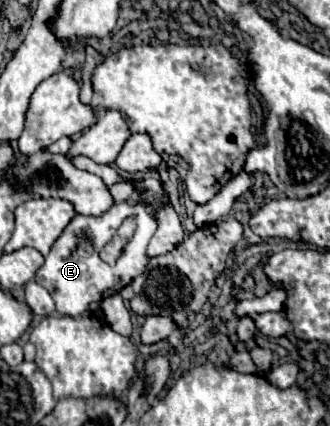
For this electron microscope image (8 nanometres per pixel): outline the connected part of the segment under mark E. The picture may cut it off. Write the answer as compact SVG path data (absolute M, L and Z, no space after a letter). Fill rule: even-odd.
M118 202L102 216L94 218L94 216L80 216L78 214L76 218L72 218L72 222L66 226L62 236L54 242L50 254L46 256L44 266L34 276L34 280L50 292L50 296L56 302L56 310L60 314L78 318L78 316L82 316L82 312L86 312L90 302L104 300L112 294L118 294L138 274L146 272L146 266L150 264L150 256L146 254L146 246L148 246L150 238L154 236L156 228L158 228L156 214L158 214L160 208L162 206L158 202L148 202L148 204ZM126 214L136 216L134 236L122 248L120 258L114 264L106 264L98 258L98 252L104 244L108 244L114 238L116 230L120 228L122 220L126 218Z

